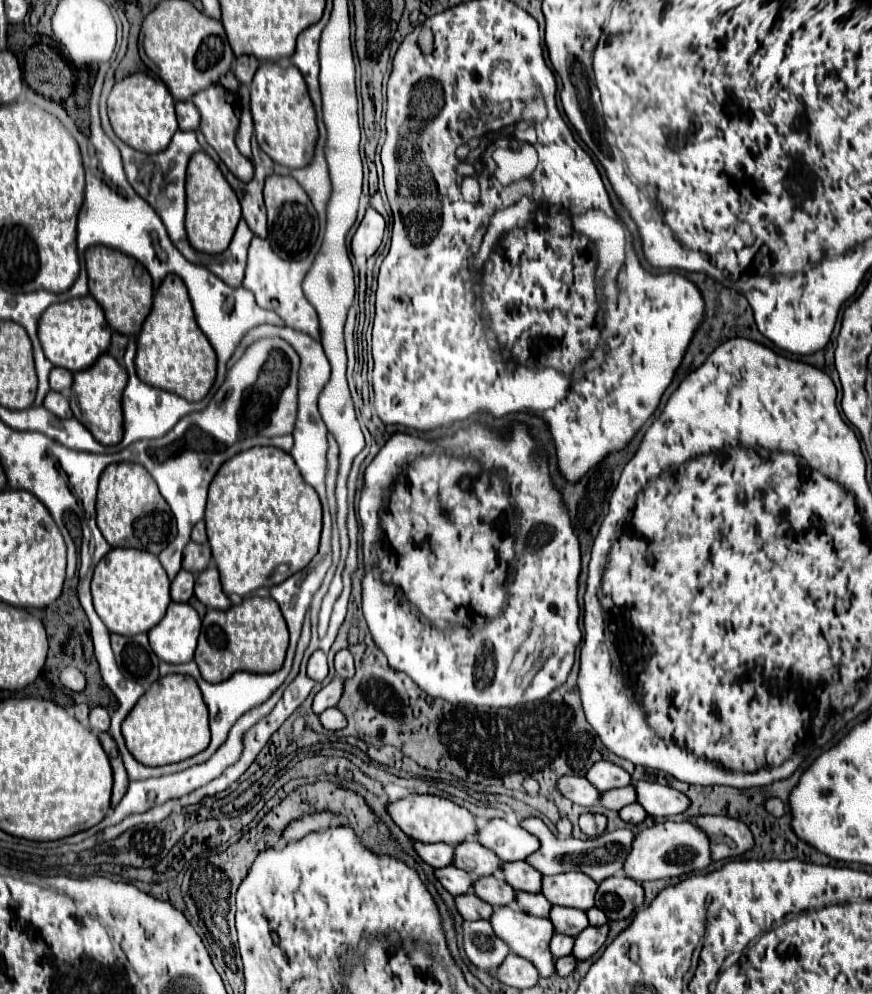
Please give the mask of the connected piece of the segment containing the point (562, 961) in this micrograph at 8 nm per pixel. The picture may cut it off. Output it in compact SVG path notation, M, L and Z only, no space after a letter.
M562 956L562 958L556 960L554 966L556 966L556 974L558 976L568 976L570 972L574 972L576 960L574 960L574 956Z

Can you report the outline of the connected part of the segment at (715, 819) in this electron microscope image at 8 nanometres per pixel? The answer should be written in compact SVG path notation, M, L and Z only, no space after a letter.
M698 816L688 818L694 826L702 828L710 840L710 854L712 860L726 860L736 858L752 848L752 832L740 820L728 816Z

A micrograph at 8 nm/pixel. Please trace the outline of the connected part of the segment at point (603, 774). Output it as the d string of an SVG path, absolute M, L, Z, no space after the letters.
M600 760L598 764L594 764L586 772L586 778L600 792L606 792L606 790L612 790L612 788L622 788L622 786L628 786L632 782L632 778L626 770L622 770L620 766L612 764L608 760Z

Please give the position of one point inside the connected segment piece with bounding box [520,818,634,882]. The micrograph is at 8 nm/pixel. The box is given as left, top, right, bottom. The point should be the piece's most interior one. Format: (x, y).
(599, 858)

